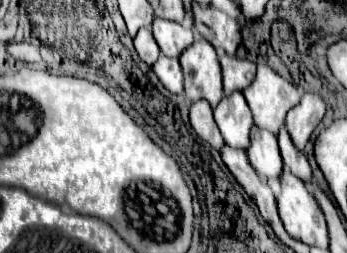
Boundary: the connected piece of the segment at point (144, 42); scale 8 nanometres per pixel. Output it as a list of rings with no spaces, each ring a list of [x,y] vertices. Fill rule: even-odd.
[[[143,28],[143,30],[139,30],[139,34],[137,34],[137,38],[135,38],[135,50],[137,50],[137,54],[139,54],[139,58],[147,64],[147,66],[153,66],[155,64],[155,60],[159,58],[159,46],[155,44],[155,38],[151,36],[151,30],[147,30],[147,28]]]

